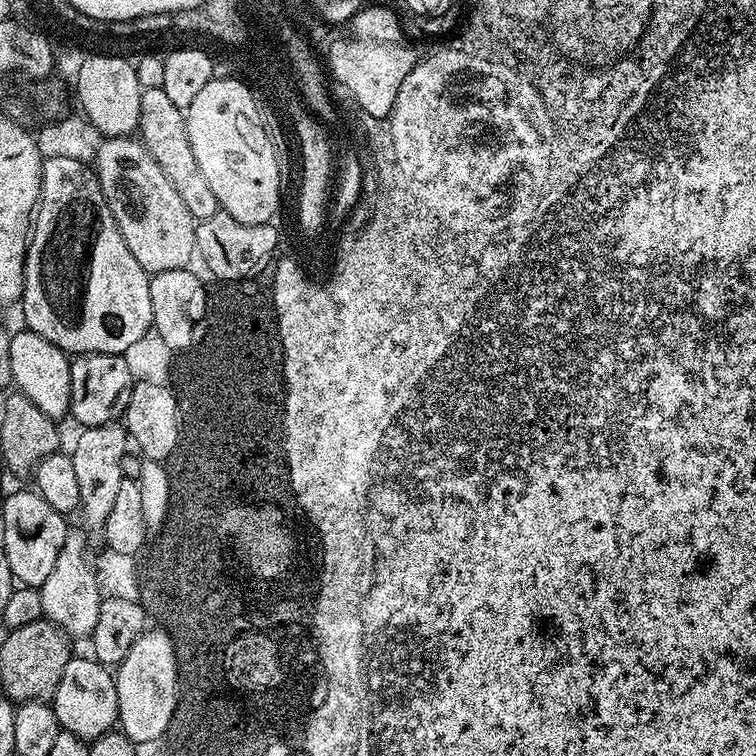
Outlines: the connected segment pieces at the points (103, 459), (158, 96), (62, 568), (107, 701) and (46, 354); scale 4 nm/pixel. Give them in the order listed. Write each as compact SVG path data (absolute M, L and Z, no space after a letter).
M120 422L97 428L86 428L79 434L81 436L77 438L76 445L70 448L80 491L78 516L84 519L82 528L85 533L100 534L104 531L106 518L110 518L110 510L114 506L114 501L118 499L118 490L126 478L122 470L122 458L129 455L130 437L125 425Z
M146 88L142 91L142 110L140 111L139 139L150 150L150 158L162 166L162 174L170 178L170 186L178 190L178 198L189 210L196 222L210 218L221 211L218 198L214 198L214 190L210 190L206 178L202 178L202 170L198 170L198 161L194 159L194 150L190 150L190 138L184 121L185 109L174 106L170 98L166 98L163 88Z
M69 531L66 542L62 542L62 550L58 552L58 562L54 566L54 571L39 587L44 616L72 638L91 637L97 625L102 599L101 584L97 580L98 572L93 561L90 558L88 561L88 548L84 545L84 539L86 536L83 531Z
M77 655L75 658L68 660L66 662L66 670L62 670L62 682L58 682L58 690L52 695L52 699L50 701L52 709L54 710L54 714L58 714L58 722L60 723L61 729L65 732L69 732L70 734L78 734L78 738L82 738L83 740L87 740L89 742L98 739L102 734L106 734L107 732L113 731L117 727L118 721L120 719L120 715L118 714L118 690L116 689L116 677L113 675L103 663L100 662L99 659L91 658L92 660L87 660L86 657Z
M27 330L12 332L10 342L10 370L12 384L26 398L30 398L39 410L57 422L69 415L70 406L70 356L54 342L46 342L38 334Z

